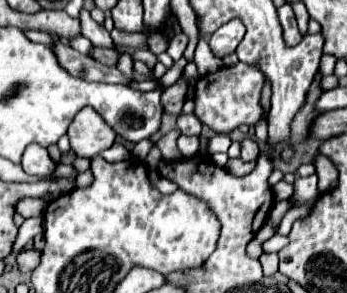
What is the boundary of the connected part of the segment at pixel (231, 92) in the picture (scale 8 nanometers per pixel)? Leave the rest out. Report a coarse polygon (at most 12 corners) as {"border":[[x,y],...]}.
{"border":[[242,62],[202,76],[194,114],[228,134],[260,116],[264,74]]}

